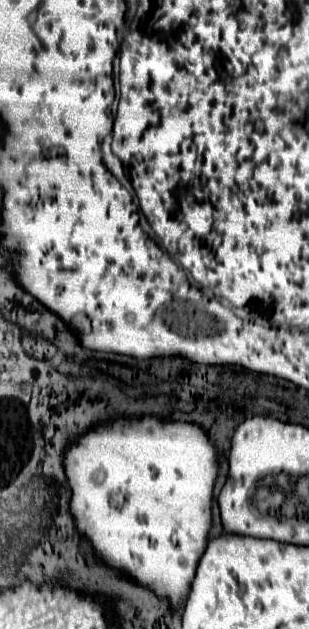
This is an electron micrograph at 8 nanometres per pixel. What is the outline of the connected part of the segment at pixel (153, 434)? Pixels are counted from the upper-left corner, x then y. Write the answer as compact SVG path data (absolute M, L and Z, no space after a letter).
M145 417L145 419L119 419L115 421L111 427L99 427L91 433L87 433L85 437L75 439L69 447L67 447L67 463L65 463L65 473L71 485L71 513L77 521L77 529L83 537L87 537L87 541L93 545L95 555L115 567L115 569L123 569L125 573L129 573L133 579L137 579L139 583L147 585L151 591L155 591L161 599L169 599L171 609L181 609L185 605L187 593L189 593L189 585L193 581L195 575L195 567L207 547L207 539L209 539L209 529L211 529L211 491L215 485L215 477L217 477L217 463L215 463L215 453L213 453L213 439L205 435L205 431L197 425L189 425L189 423L161 423L159 419L153 417Z

